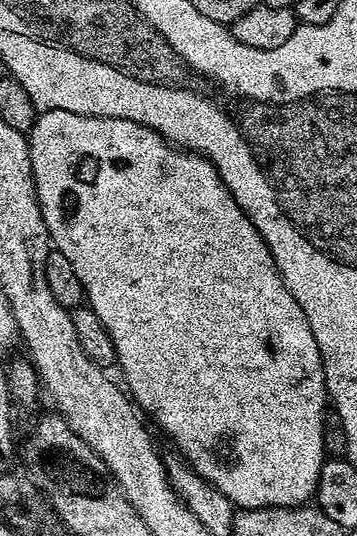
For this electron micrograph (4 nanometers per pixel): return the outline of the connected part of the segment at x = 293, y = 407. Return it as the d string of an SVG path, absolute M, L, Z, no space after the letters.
M47 110L38 113L37 123L28 131L27 137L37 199L45 217L45 227L49 229L50 243L63 252L67 260L71 260L71 268L85 289L87 305L107 328L111 344L115 344L116 365L121 366L124 385L132 401L146 415L149 413L153 417L152 425L157 425L177 445L181 453L178 455L192 466L193 471L223 492L234 507L254 510L268 506L306 505L316 495L319 472L327 460L323 444L327 391L319 344L315 344L311 324L307 324L307 316L303 308L299 308L299 300L291 296L263 236L259 236L255 224L251 224L243 208L239 208L212 162L202 154L182 150L166 142L164 136L150 126L122 118L96 118Z

